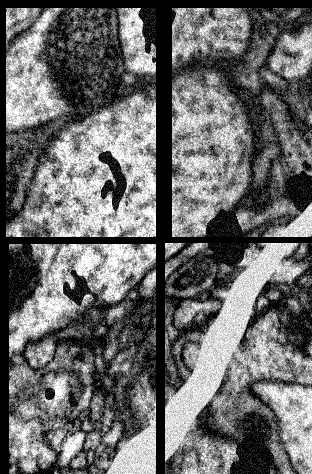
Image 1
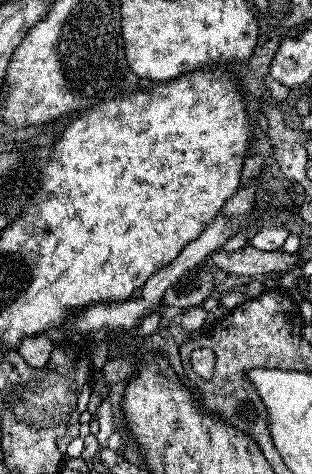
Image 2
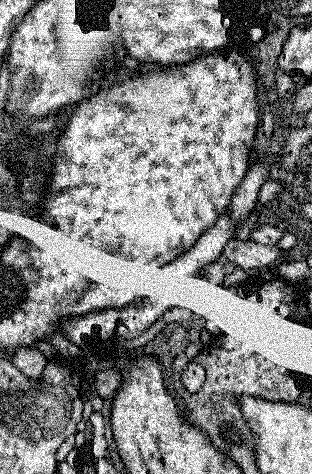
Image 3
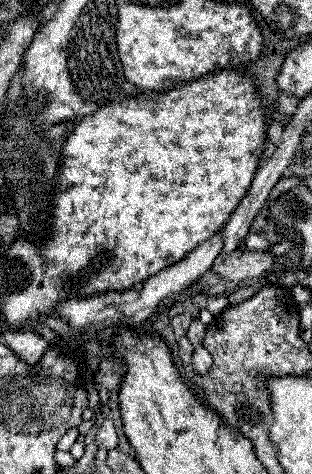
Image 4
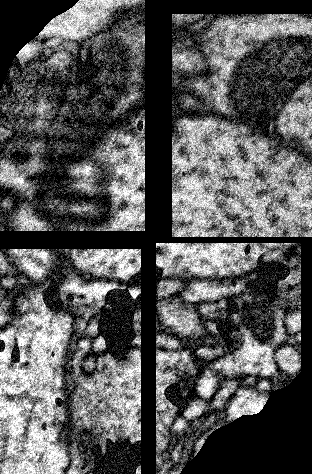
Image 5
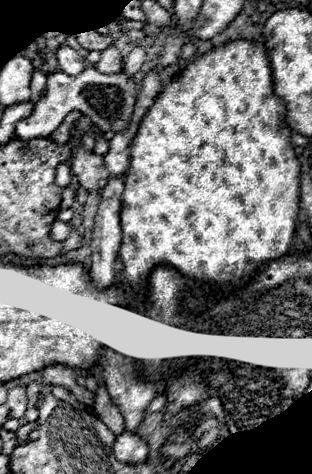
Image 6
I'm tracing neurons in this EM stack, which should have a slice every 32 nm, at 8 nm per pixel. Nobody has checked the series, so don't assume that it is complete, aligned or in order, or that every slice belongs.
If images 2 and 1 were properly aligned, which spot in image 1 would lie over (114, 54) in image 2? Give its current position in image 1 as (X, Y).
(112, 55)

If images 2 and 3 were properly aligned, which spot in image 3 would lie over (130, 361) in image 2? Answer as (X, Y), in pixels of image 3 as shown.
(123, 371)

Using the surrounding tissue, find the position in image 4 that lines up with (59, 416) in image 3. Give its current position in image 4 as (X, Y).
(60, 405)

